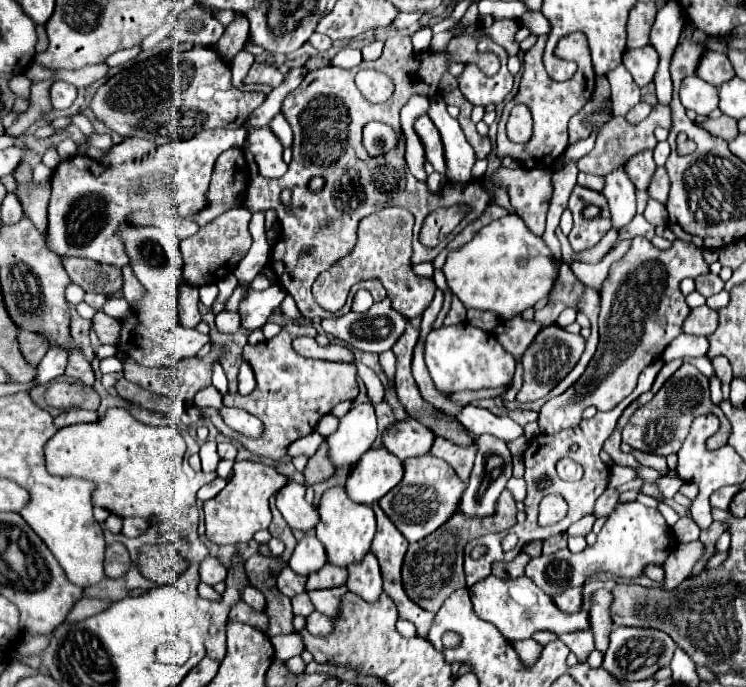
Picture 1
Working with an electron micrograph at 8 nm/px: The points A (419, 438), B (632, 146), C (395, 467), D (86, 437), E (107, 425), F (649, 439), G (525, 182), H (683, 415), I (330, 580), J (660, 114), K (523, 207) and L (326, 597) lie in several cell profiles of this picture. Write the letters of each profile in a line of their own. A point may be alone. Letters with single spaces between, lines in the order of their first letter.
A
B J
C
D E
F H
G K
I
L

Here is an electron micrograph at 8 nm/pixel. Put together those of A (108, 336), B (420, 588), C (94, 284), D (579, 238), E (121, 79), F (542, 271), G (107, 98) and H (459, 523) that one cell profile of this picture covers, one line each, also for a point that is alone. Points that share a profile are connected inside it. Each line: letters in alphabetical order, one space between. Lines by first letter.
A
B H
C
D
E G
F

